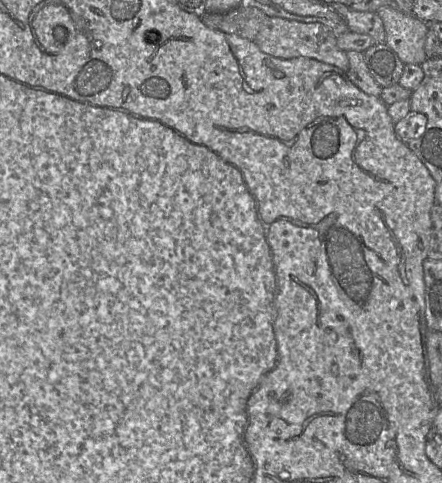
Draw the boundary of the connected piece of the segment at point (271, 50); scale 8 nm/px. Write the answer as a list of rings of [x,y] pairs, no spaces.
[[[266,17],[253,40],[259,49],[281,59],[307,57],[333,65],[343,72],[349,68],[346,52],[337,46],[337,37],[331,28],[320,23],[305,23],[280,17]]]

